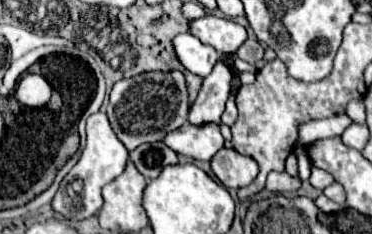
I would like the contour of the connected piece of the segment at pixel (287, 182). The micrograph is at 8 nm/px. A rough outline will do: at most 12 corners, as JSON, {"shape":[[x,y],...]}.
{"shape":[[270,172],[266,190],[298,192],[300,180],[286,172]]}

